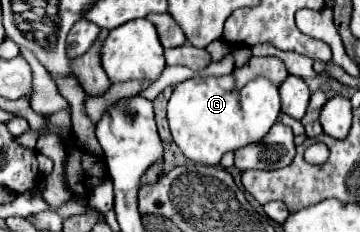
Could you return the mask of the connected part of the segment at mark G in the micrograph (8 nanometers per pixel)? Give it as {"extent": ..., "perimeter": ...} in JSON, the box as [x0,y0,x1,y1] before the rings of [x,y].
{"extent":[168,74,280,164],"perimeter":[[[232,74],[228,76],[196,76],[180,82],[168,102],[168,122],[174,142],[186,158],[200,164],[218,164],[224,152],[234,152],[254,144],[266,136],[280,114],[278,86],[258,76],[244,88],[236,88]]]}

